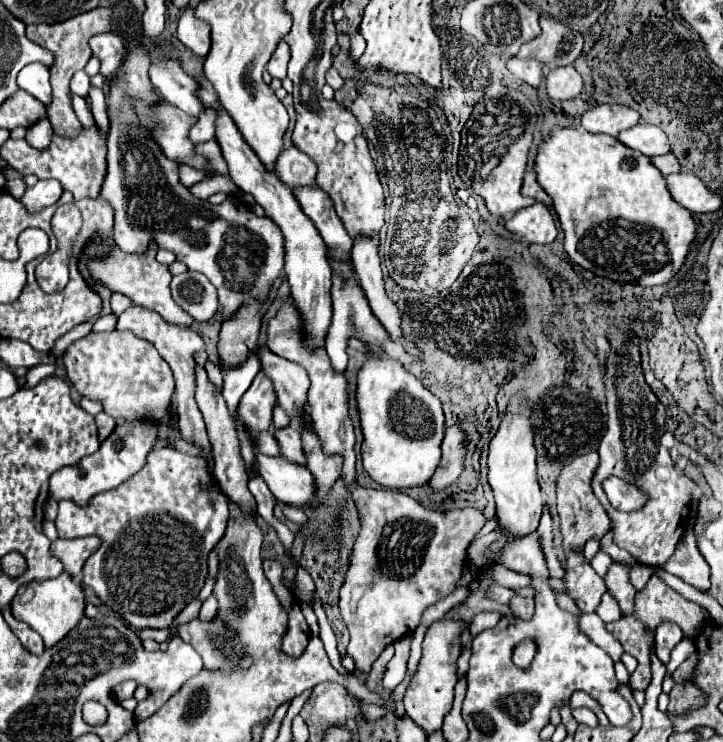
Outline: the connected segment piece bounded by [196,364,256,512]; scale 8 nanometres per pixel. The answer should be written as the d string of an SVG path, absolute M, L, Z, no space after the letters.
M196 364L196 402L198 402L198 408L200 412L204 414L204 422L206 422L206 428L208 428L208 438L210 438L210 444L212 444L212 450L214 450L214 458L216 458L216 466L214 466L214 474L220 482L220 488L236 502L240 504L246 512L252 512L256 510L256 502L254 502L254 496L250 494L248 490L248 472L244 468L244 460L242 460L242 454L240 454L240 440L238 440L238 432L236 432L236 424L228 412L228 406L226 406L226 400L222 396L222 390L218 390L204 366Z

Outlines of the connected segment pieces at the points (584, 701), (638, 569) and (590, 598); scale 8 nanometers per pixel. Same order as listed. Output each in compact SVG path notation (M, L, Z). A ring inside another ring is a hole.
M576 691L570 698L570 709L576 709L579 707L587 707L591 709L597 716L599 723L602 726L608 726L609 720L603 712L601 706L590 695L582 691Z
M636 564L636 566L630 568L630 582L634 584L636 590L642 590L642 588L646 586L646 582L650 580L652 574L654 574L652 568L646 568L646 566L642 566L642 564Z
M578 550L568 552L564 582L568 586L568 594L584 612L594 612L600 602L600 596L606 592L604 580L592 570L584 554Z

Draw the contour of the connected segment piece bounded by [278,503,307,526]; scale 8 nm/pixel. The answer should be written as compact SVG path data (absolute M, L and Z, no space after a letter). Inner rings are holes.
M278 503L283 510L285 517L299 526L306 524L307 517L304 514L302 509L293 507L293 506L286 506L285 504Z

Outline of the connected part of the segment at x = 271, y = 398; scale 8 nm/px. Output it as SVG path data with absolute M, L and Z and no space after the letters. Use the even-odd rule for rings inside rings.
M258 372L252 386L240 398L236 414L244 428L248 430L248 434L254 438L258 432L270 428L274 406L276 406L274 386L270 386L270 380L262 372Z

